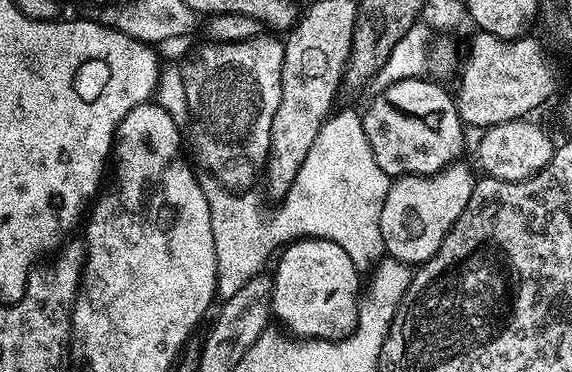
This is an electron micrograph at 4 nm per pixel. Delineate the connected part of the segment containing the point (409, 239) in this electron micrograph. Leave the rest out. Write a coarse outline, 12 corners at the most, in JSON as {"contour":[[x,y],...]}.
{"contour":[[462,163],[398,177],[385,252],[420,267],[463,215],[478,178]]}

